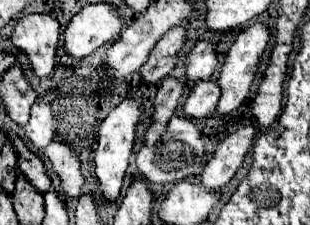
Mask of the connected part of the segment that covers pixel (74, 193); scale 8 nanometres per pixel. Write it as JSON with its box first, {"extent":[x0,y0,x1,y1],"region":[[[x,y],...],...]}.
{"extent":[45,142,85,198],"region":[[[51,142],[45,148],[45,154],[53,162],[53,168],[61,178],[63,192],[67,196],[71,196],[71,198],[79,198],[81,196],[81,188],[85,184],[81,156],[73,148],[63,144],[63,142]]]}

